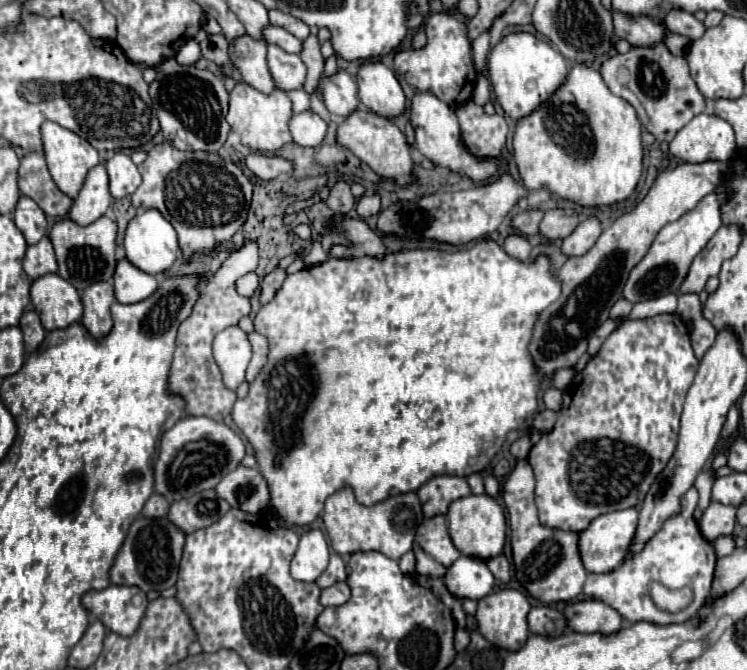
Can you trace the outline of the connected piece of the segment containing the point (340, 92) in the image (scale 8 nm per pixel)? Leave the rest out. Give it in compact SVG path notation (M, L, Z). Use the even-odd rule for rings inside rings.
M340 70L332 78L322 78L320 90L324 104L332 114L348 118L354 110L358 110L358 84L350 74Z

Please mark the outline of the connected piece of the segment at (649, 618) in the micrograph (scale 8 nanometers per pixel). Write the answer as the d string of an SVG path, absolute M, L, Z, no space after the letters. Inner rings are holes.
M690 488L690 492L682 498L682 512L678 516L666 520L662 530L646 544L646 548L640 554L626 560L614 572L588 574L588 580L584 584L584 594L610 604L630 624L650 622L650 624L658 624L658 626L668 626L668 624L682 624L682 622L690 620L698 612L700 606L694 608L694 604L690 604L686 610L682 610L678 614L662 612L654 606L654 602L650 598L650 584L654 582L654 576L660 576L662 572L688 572L688 576L696 576L704 570L704 576L714 576L716 552L714 552L714 546L698 530L698 524L694 520L696 506L698 506L698 490Z

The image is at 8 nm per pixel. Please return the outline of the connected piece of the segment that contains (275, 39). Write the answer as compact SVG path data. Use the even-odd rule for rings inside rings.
M276 26L266 28L266 42L276 44L286 52L300 52L300 48L302 48L302 40L298 40L296 36L286 32L284 28L276 28Z

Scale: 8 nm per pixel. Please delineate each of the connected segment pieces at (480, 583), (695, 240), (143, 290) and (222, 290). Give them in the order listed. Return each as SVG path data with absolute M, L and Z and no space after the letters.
M460 556L444 576L446 588L456 598L482 600L494 588L494 576L484 560Z
M720 192L720 194L708 194L704 196L700 202L698 202L698 208L686 212L680 220L672 222L672 224L666 224L656 240L652 242L650 250L646 252L646 256L632 268L628 280L626 280L626 286L624 286L624 292L622 296L636 304L640 300L650 300L650 298L660 298L664 294L670 294L670 292L678 292L682 280L686 278L688 274L688 268L694 260L694 256L708 244L708 240L716 234L716 230L722 226L722 218L720 218L720 206L728 200L728 194L726 192Z
M126 258L118 262L114 274L116 300L120 304L136 304L146 300L158 290L158 280L138 268L134 268Z
M248 242L240 250L230 254L224 260L222 268L214 274L214 278L210 278L208 284L202 288L192 308L192 314L178 328L176 352L168 376L168 392L172 396L180 396L186 400L186 412L190 416L208 416L214 420L224 420L232 412L232 406L236 402L236 392L222 386L222 374L212 356L212 340L220 330L238 324L242 316L250 314L250 302L248 298L236 292L234 282L240 276L252 272L256 264L258 264L258 248L254 242Z

